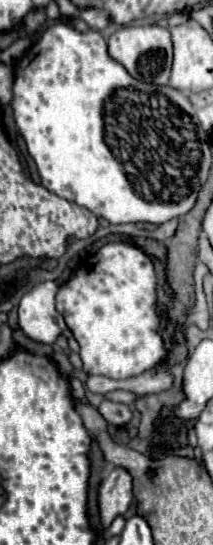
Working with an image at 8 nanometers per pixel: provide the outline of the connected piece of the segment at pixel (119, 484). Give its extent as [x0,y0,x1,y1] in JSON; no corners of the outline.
[99,468,133,528]

